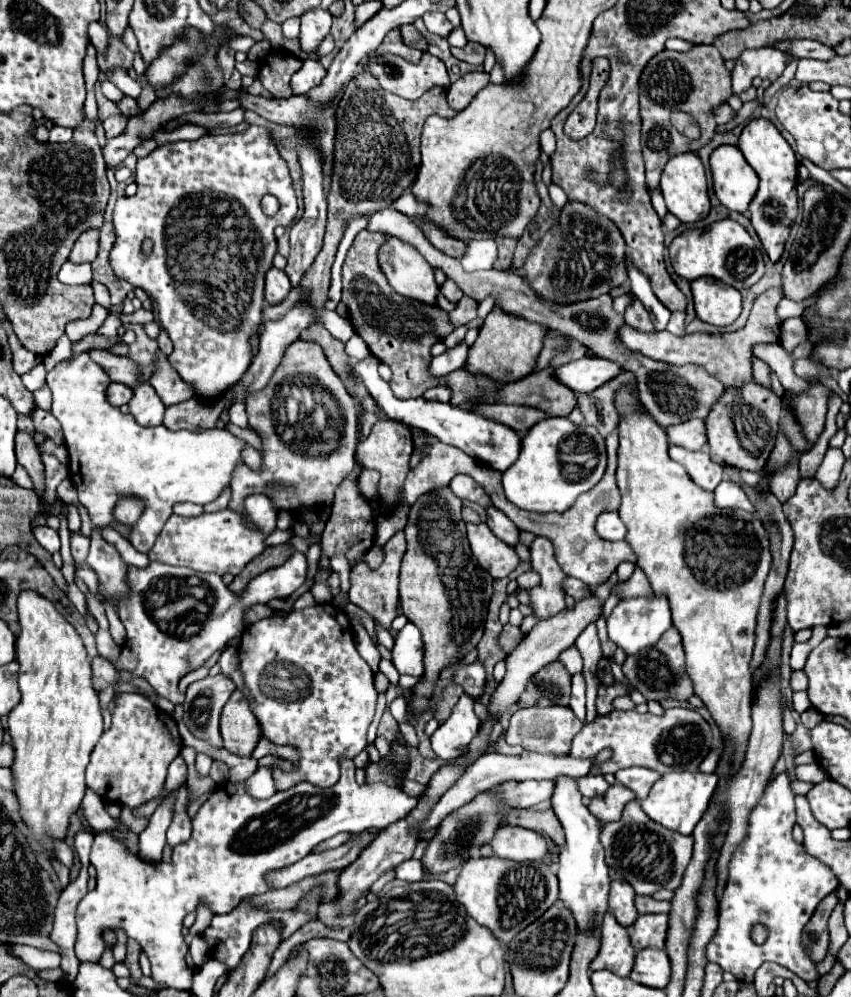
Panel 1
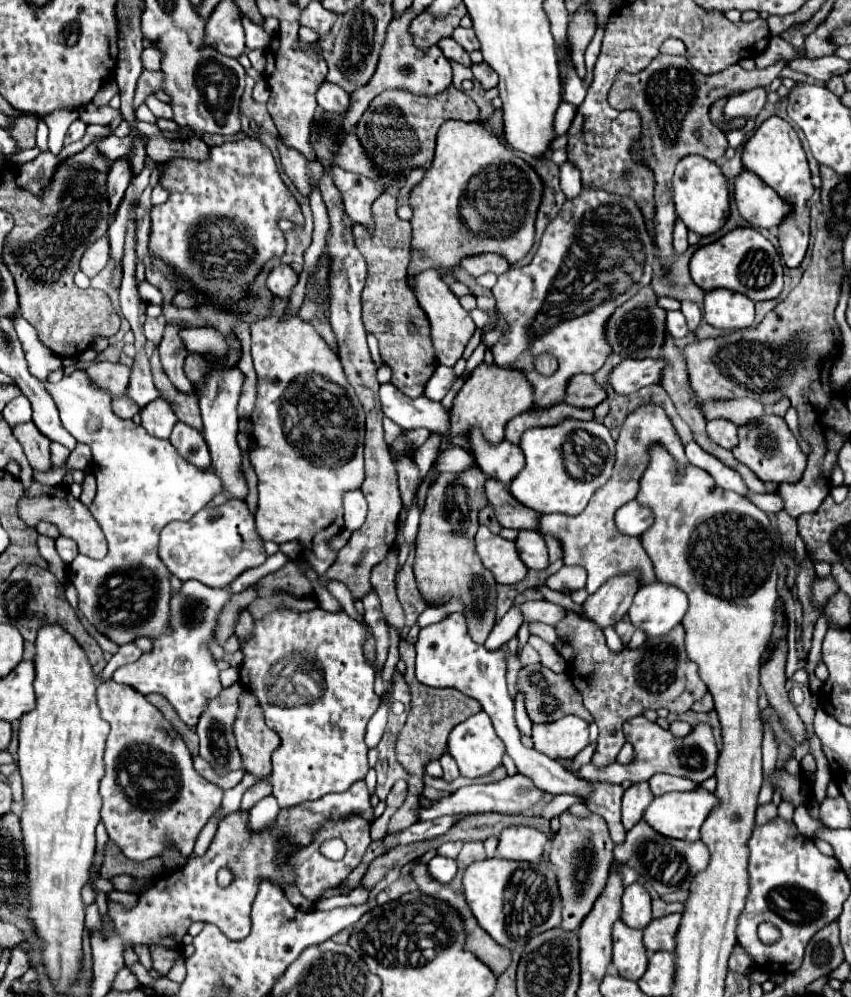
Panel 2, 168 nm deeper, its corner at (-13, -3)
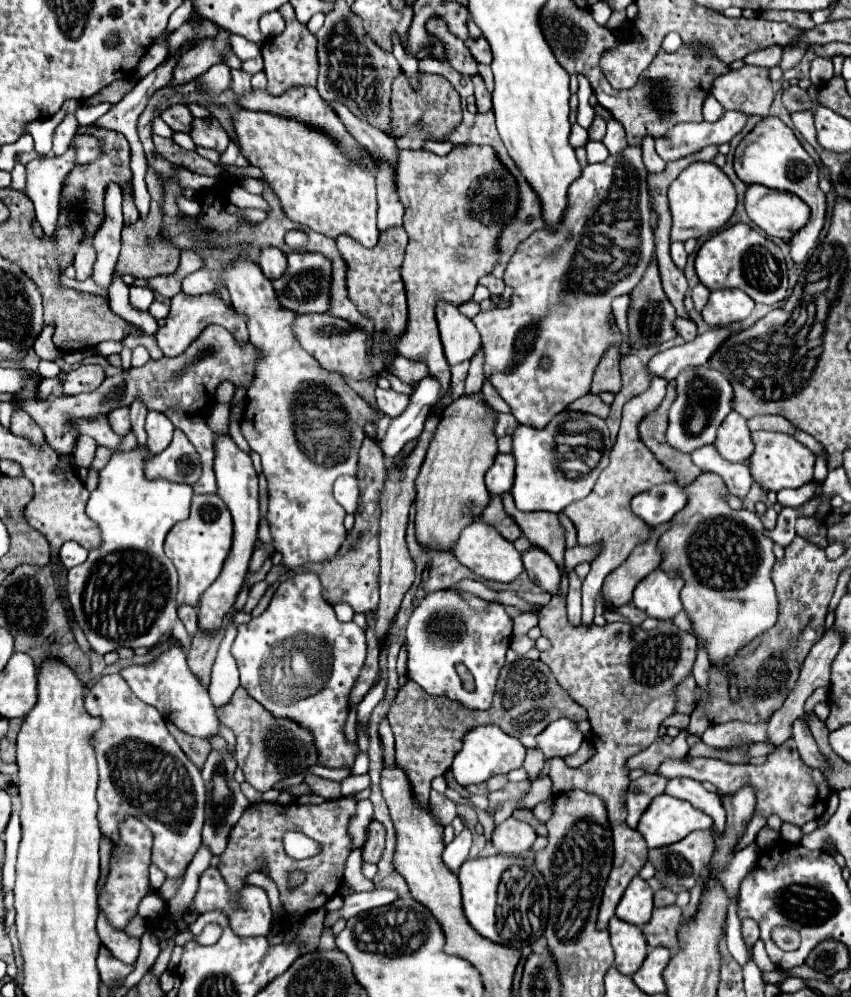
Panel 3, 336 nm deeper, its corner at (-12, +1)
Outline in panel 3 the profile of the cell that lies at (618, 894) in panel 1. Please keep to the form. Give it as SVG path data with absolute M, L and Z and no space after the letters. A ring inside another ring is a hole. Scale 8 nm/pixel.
M635 878L625 890L621 902L617 904L617 916L629 924L643 926L651 920L653 912L653 890L643 878Z

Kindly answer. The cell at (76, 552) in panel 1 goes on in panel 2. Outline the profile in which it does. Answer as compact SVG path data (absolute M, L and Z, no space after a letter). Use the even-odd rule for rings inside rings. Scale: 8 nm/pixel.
M34 484L30 486L28 490L28 496L24 496L20 500L20 510L18 514L22 516L22 520L28 524L28 526L36 526L40 520L46 520L46 522L52 522L58 526L60 534L66 536L66 538L72 538L78 548L80 548L80 554L88 556L93 559L102 559L106 556L106 538L98 526L98 522L94 520L94 516L90 514L90 510L80 502L76 500L68 486L66 484L60 484L60 486L52 486L52 488L46 488L46 486L40 486L40 484Z

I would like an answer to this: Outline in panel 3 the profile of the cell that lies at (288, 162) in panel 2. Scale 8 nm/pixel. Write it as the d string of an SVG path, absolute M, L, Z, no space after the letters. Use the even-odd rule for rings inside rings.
M237 110L231 114L231 120L241 154L251 166L261 168L265 182L277 194L291 222L333 240L347 234L365 248L373 248L377 244L375 176L365 164L343 152L323 130L295 118Z

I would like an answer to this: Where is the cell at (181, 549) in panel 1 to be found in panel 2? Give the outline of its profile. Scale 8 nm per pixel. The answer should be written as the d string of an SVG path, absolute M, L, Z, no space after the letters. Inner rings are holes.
M230 498L226 504L216 506L212 510L204 508L186 522L170 522L160 534L160 560L166 564L166 568L180 580L198 580L212 588L228 586L244 570L264 564L266 558L268 554L264 552L264 542L254 532L254 520L250 518L250 510L244 500Z

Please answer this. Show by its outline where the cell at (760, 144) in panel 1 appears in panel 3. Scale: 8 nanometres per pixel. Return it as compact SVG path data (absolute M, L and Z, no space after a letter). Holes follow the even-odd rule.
M769 116L765 120L761 120L737 146L735 150L735 160L733 160L735 172L737 176L745 182L745 184L763 184L771 190L783 190L783 192L793 192L795 196L799 196L805 204L809 204L811 208L811 220L809 224L797 234L793 236L793 240L789 242L791 246L791 258L795 262L803 262L807 252L815 246L823 224L825 224L825 210L827 210L827 202L825 202L825 194L819 188L819 166L815 164L815 160L803 150L801 142L797 140L797 136L793 134L793 130L789 126L785 126L779 118Z

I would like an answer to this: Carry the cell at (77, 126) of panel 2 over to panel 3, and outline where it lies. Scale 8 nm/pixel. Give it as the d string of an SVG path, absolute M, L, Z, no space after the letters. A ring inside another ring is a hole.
M67 114L65 120L55 128L55 134L53 134L53 152L55 152L57 156L61 156L61 154L69 148L69 142L71 142L71 138L75 136L77 126L79 126L79 124L77 124L75 116L73 116L73 114Z

